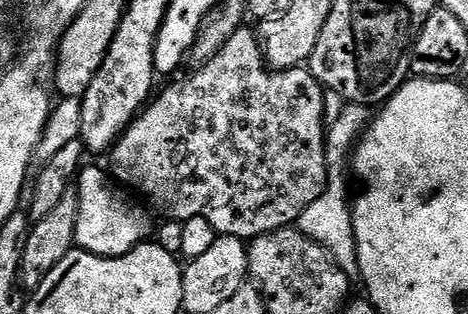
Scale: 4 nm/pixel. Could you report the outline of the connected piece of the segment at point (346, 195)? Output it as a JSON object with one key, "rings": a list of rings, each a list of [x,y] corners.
{"rings":[[[348,103],[342,109],[344,111],[335,120],[332,118],[327,127],[327,169],[329,172],[327,188],[325,193],[321,193],[321,197],[317,197],[317,201],[313,201],[313,205],[309,205],[309,209],[305,209],[305,213],[301,213],[297,229],[305,233],[305,237],[317,241],[317,245],[324,247],[333,257],[333,261],[341,265],[346,275],[355,277],[360,274],[359,258],[355,244],[355,230],[351,220],[353,191],[347,188],[346,175],[349,175],[349,164],[352,162],[353,152],[363,132],[369,126],[369,111],[368,108],[356,103]]]}

